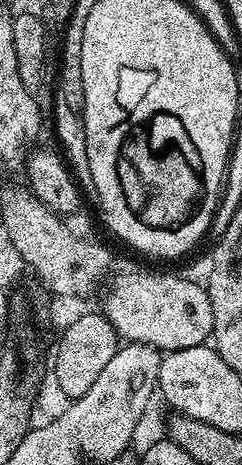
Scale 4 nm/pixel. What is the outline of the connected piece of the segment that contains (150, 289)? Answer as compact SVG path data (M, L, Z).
M119 275L110 280L111 288L103 299L101 314L108 319L120 340L144 343L156 347L161 353L204 346L212 338L215 322L213 305L207 296L206 286L182 279L179 275Z

